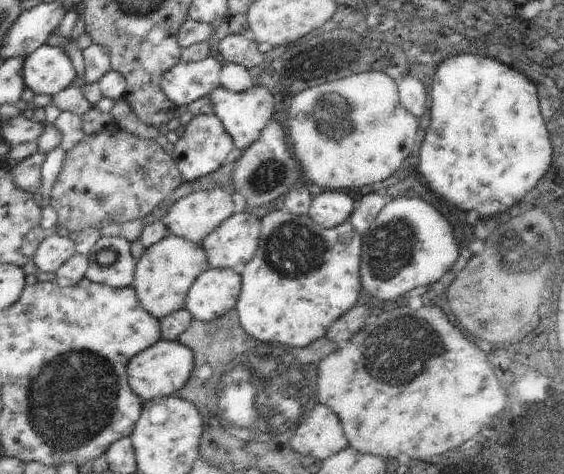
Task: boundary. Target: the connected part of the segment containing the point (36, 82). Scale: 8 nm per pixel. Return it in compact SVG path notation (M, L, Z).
M46 42L26 56L23 76L26 88L36 95L53 96L71 86L76 70L65 50Z

